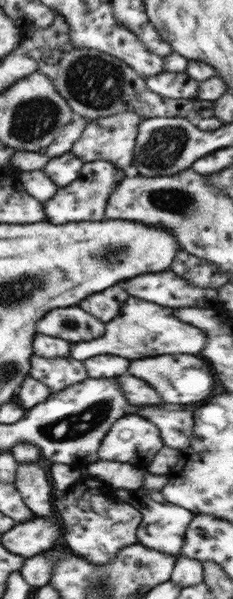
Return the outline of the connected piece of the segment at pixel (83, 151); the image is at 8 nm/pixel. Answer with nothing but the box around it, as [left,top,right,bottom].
[72,111,145,171]

